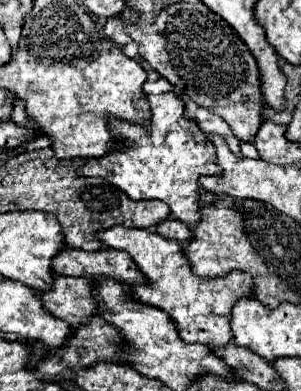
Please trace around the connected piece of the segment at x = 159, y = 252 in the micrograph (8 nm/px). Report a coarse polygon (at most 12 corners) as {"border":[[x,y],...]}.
{"border":[[113,226],[97,238],[131,254],[149,286],[127,286],[165,310],[181,340],[233,342],[229,322],[253,278],[199,278],[179,242]]}

